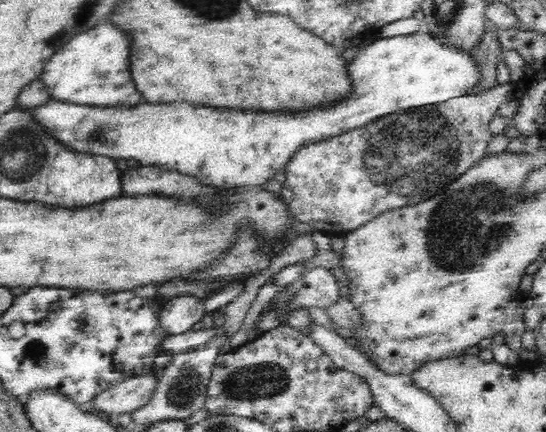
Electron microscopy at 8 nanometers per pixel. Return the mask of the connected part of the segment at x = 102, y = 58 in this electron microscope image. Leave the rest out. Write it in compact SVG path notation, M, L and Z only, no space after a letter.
M109 21L89 29L70 39L58 49L47 61L40 80L50 94L51 100L73 102L77 105L105 107L105 105L135 105L141 101L137 89L133 89L133 79L129 77L129 41L125 41L123 33L117 33Z

